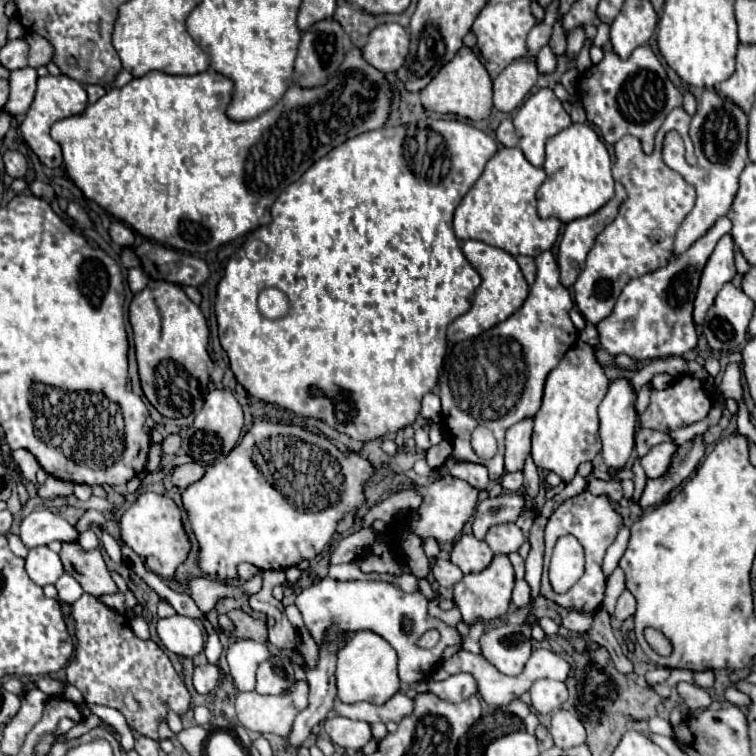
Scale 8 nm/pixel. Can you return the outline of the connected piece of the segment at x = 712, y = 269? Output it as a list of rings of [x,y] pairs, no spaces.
[[[730,234],[722,236],[718,246],[714,248],[712,256],[708,258],[708,264],[702,272],[696,302],[694,302],[694,322],[700,324],[706,316],[706,310],[712,306],[718,290],[730,282],[736,274],[736,264],[734,264],[734,254],[736,254],[736,244]]]

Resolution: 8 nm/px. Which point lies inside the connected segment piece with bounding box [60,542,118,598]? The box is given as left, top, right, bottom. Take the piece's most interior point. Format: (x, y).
(88, 567)

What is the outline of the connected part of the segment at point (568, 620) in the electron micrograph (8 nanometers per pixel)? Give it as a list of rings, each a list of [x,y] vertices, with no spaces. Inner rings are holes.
[[[568,612],[566,616],[562,616],[560,620],[560,626],[572,630],[572,632],[580,632],[580,634],[586,634],[588,628],[590,628],[590,622],[592,622],[594,614],[582,614],[582,612]]]

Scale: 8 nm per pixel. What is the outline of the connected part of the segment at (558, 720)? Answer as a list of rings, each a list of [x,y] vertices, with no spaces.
[[[560,708],[552,714],[550,734],[554,738],[554,744],[560,748],[570,748],[570,746],[586,742],[586,730],[584,730],[582,722],[564,708]]]

